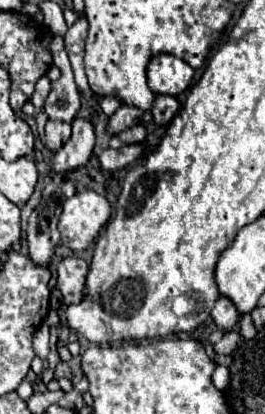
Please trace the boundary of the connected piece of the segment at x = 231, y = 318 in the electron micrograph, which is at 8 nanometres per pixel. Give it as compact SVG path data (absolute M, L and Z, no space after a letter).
M219 297L219 301L215 303L213 311L211 311L211 317L215 321L215 325L219 329L223 329L225 333L227 331L233 331L237 327L237 321L239 321L239 315L237 315L237 309L233 307L233 303L225 297Z

